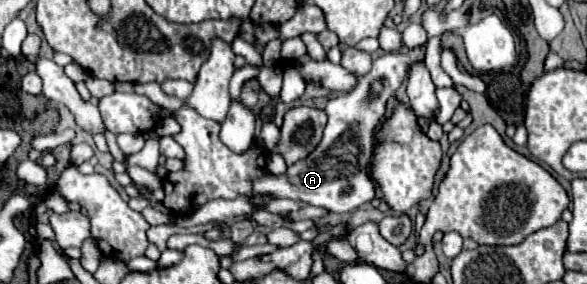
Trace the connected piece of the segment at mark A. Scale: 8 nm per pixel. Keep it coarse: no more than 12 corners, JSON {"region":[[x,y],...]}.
{"region":[[424,49],[378,57],[328,101],[320,145],[254,193],[348,213],[370,175],[386,101]]}

